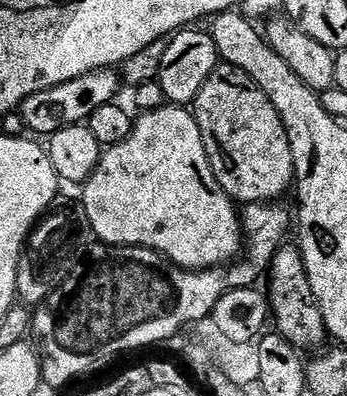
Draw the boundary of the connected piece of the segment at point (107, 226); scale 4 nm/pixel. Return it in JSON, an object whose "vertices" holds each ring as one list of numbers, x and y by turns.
{"vertices":[[167,106,141,113,133,121,128,138,103,151,96,170,81,185,80,191,81,211,86,213,91,233,101,243,150,248,176,267,191,270,229,265,243,251,239,209,220,182,216,182,212,162,208,162,204,150,204,138,200,138,200,126,189,107]]}

